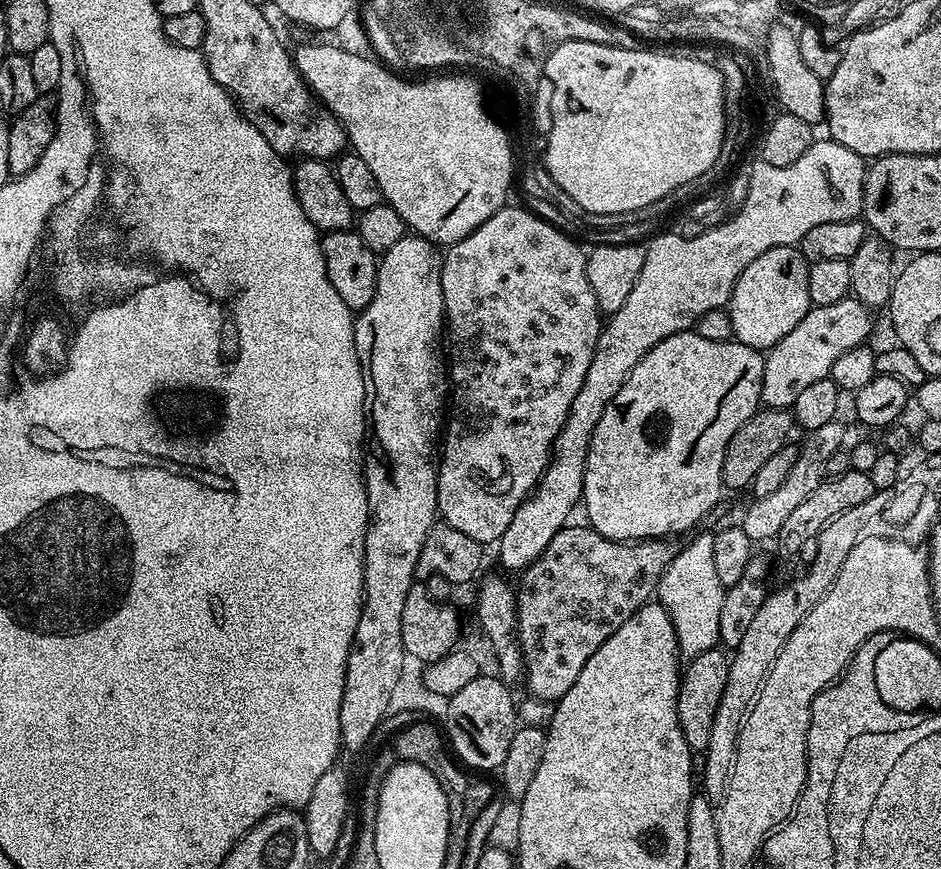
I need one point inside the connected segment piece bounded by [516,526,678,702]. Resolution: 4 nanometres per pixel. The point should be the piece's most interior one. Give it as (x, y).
(583, 586)

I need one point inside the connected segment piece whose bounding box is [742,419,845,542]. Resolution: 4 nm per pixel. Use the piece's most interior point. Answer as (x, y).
(763, 520)

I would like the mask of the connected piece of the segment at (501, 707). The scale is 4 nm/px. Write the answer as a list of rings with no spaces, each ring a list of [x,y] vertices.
[[[481,674],[463,690],[458,690],[458,694],[447,697],[446,700],[448,704],[446,740],[451,751],[469,769],[499,769],[500,763],[506,758],[506,750],[510,750],[510,738],[514,738],[518,727],[516,704],[512,701],[513,689],[495,675],[492,676]]]

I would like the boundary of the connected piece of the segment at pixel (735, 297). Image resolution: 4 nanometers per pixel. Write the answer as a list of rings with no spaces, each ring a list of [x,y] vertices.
[[[779,244],[766,250],[766,254],[758,254],[758,258],[742,270],[726,305],[732,335],[737,342],[757,350],[767,350],[802,322],[808,309],[813,307],[810,290],[806,290],[808,266],[809,261],[804,259],[799,247]]]

